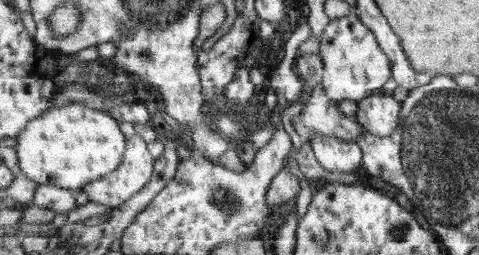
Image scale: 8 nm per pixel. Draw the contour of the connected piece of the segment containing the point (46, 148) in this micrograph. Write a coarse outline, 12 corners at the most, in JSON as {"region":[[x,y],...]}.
{"region":[[50,108],[17,137],[31,180],[72,191],[116,171],[112,114]]}

